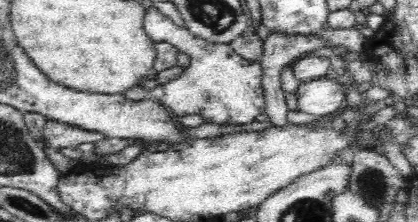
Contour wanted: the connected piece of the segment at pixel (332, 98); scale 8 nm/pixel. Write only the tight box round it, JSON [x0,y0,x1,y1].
[298,77,347,117]

